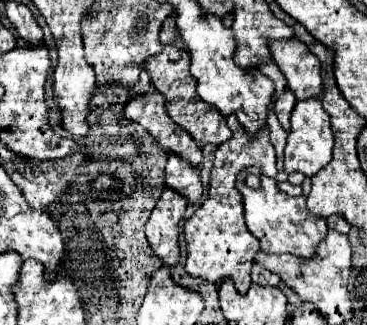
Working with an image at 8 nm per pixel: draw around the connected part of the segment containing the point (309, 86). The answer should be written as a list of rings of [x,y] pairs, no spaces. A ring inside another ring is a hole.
[[[291,37],[269,41],[269,51],[297,99],[321,95],[321,61],[307,49],[307,45],[303,45],[297,37]]]

